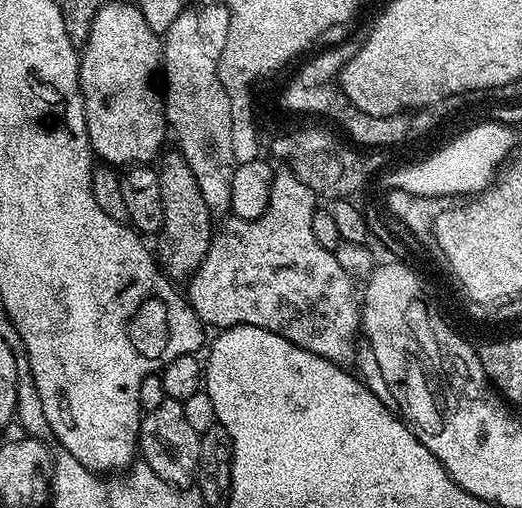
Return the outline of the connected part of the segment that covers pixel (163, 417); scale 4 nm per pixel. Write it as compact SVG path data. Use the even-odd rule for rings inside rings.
M165 399L162 406L156 407L155 410L143 413L138 420L138 452L143 463L150 466L150 470L154 470L154 474L158 474L158 478L162 478L166 482L177 486L188 486L195 481L197 471L200 467L200 433L194 430L194 426L190 426L190 422L186 422L186 410L183 403L178 400Z

